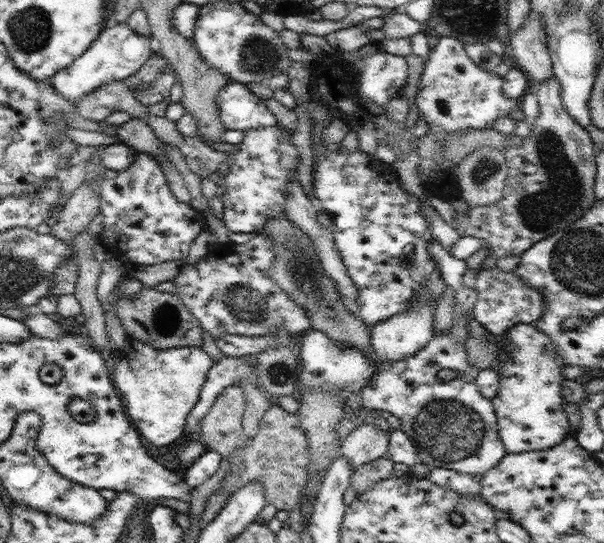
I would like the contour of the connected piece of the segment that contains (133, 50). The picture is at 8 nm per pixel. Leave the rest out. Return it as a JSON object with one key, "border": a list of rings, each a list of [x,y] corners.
{"border":[[[127,22],[103,28],[89,49],[72,64],[53,74],[50,82],[63,98],[73,100],[73,103],[77,104],[85,94],[97,90],[97,86],[109,84],[113,80],[124,80],[135,73],[153,53],[149,38],[150,36],[137,34]]]}

